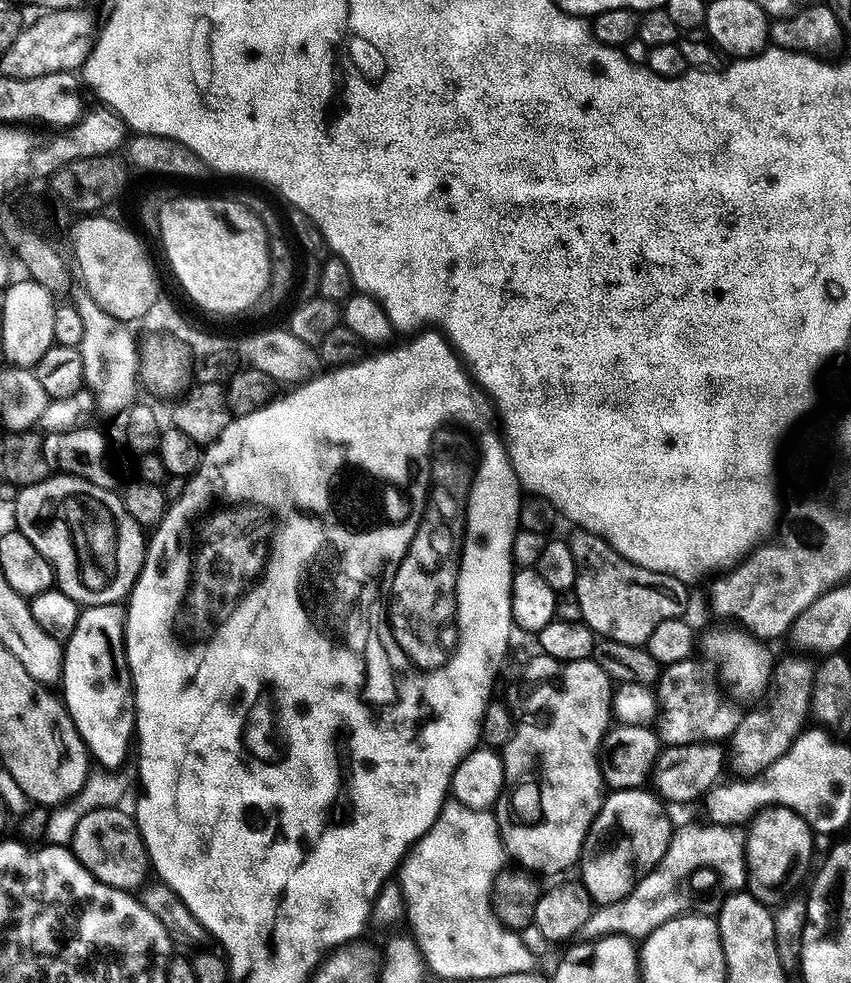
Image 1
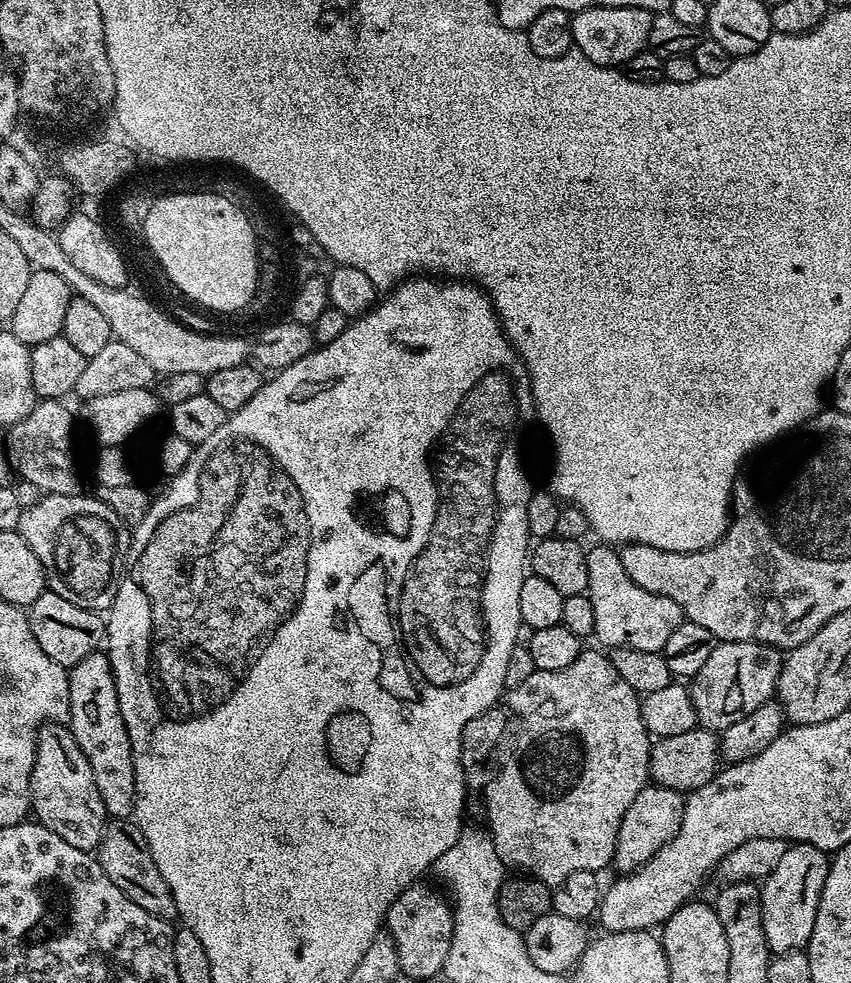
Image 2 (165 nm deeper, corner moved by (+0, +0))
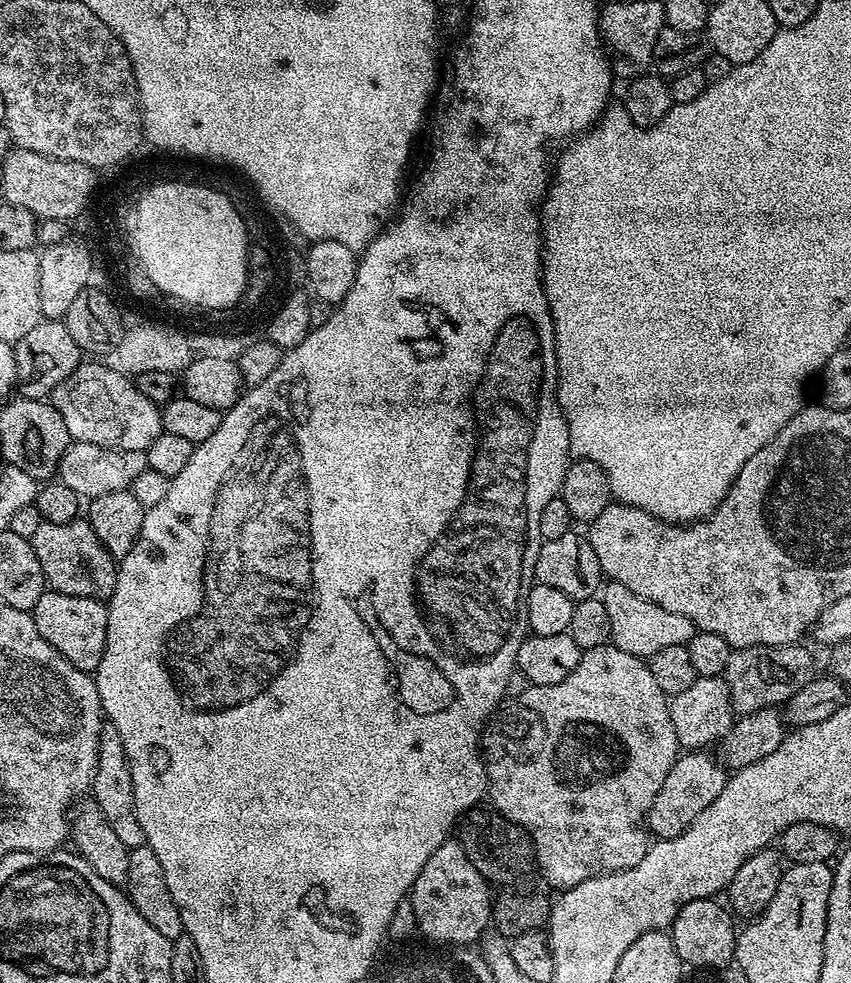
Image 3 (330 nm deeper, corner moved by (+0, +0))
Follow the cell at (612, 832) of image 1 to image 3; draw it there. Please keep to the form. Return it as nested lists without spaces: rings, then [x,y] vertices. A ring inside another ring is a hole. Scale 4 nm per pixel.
[[[688,750],[677,755],[676,760],[670,766],[670,774],[666,774],[666,782],[654,794],[654,802],[648,811],[646,827],[656,840],[669,840],[678,838],[686,829],[696,821],[698,814],[718,798],[718,794],[724,789],[726,772],[715,759],[708,757],[704,750]]]

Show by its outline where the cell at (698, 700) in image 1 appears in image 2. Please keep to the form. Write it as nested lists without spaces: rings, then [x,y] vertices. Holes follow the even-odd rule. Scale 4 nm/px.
[[[725,640],[717,643],[710,658],[706,658],[702,670],[698,670],[698,674],[690,680],[699,727],[723,730],[754,714],[758,706],[773,699],[781,663],[781,653],[768,644],[758,644],[754,640]]]

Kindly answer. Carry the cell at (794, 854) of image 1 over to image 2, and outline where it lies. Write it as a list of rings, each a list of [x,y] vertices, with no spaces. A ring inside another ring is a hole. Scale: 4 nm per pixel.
[[[793,843],[782,854],[778,866],[765,876],[760,888],[762,926],[768,951],[772,954],[798,952],[807,949],[810,934],[814,934],[814,918],[818,918],[818,902],[830,863],[829,853],[809,844]]]

